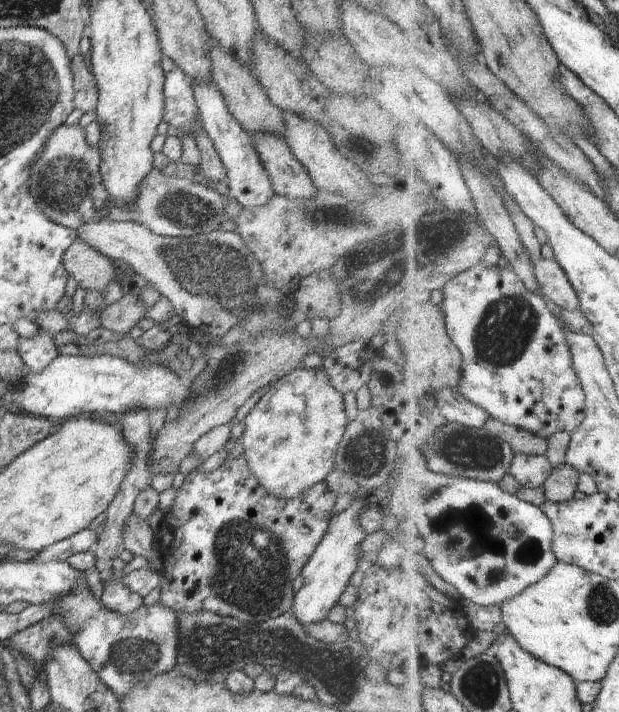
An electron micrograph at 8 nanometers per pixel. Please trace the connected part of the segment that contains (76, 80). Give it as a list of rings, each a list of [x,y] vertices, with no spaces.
[[[74,56],[70,60],[71,72],[73,74],[73,86],[75,90],[74,106],[83,114],[95,110],[98,104],[98,87],[91,71],[87,57]]]

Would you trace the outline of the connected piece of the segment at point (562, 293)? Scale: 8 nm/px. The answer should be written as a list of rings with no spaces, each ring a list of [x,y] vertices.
[[[540,258],[534,272],[542,294],[568,310],[581,310],[581,298],[564,267],[554,258]]]

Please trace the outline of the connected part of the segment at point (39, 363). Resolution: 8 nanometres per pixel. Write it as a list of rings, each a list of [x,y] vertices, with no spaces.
[[[39,329],[40,334],[38,336],[32,336],[32,338],[18,336],[16,352],[28,365],[31,372],[42,372],[58,356],[52,339],[53,335],[48,330]]]

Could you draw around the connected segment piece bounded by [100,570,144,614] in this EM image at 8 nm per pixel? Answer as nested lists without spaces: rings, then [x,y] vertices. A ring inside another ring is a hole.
[[[112,572],[108,582],[102,582],[103,594],[100,597],[101,604],[120,614],[130,614],[144,605],[143,597],[136,592],[132,592],[124,582],[122,575],[124,572]]]

